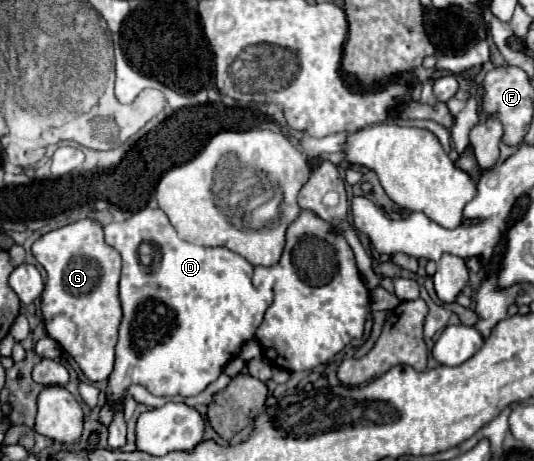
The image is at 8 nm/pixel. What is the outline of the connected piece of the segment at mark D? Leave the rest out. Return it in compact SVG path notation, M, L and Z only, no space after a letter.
M146 208L146 210L138 210L134 216L130 216L124 222L112 222L108 226L104 226L104 238L106 244L110 244L112 248L116 248L122 256L122 276L120 276L120 302L122 302L122 324L118 330L118 342L116 342L116 362L114 362L114 372L108 378L108 388L106 388L106 402L98 412L98 422L102 426L108 426L112 422L112 416L122 408L124 390L130 384L142 384L144 388L148 388L150 394L154 396L196 396L202 390L208 388L208 384L212 384L224 370L224 366L234 360L242 346L254 338L258 326L262 324L262 316L272 300L272 296L262 296L254 286L252 286L252 264L246 262L242 256L226 250L226 248L204 248L192 242L186 242L182 238L178 238L176 230L172 228L172 224L168 222L168 216L158 210L158 208Z

